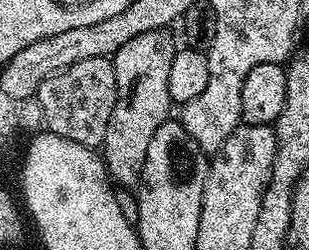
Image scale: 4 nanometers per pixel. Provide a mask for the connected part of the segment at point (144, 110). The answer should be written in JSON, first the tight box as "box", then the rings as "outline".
{"box":[102,29,178,187],"outline":[[[167,29],[142,32],[127,44],[122,44],[116,54],[111,55],[116,76],[116,103],[110,112],[110,124],[106,124],[106,136],[102,147],[104,166],[108,177],[117,187],[139,187],[142,168],[146,164],[146,152],[154,132],[164,122],[169,121],[174,103],[170,92],[170,64],[178,43],[168,35]]]}

